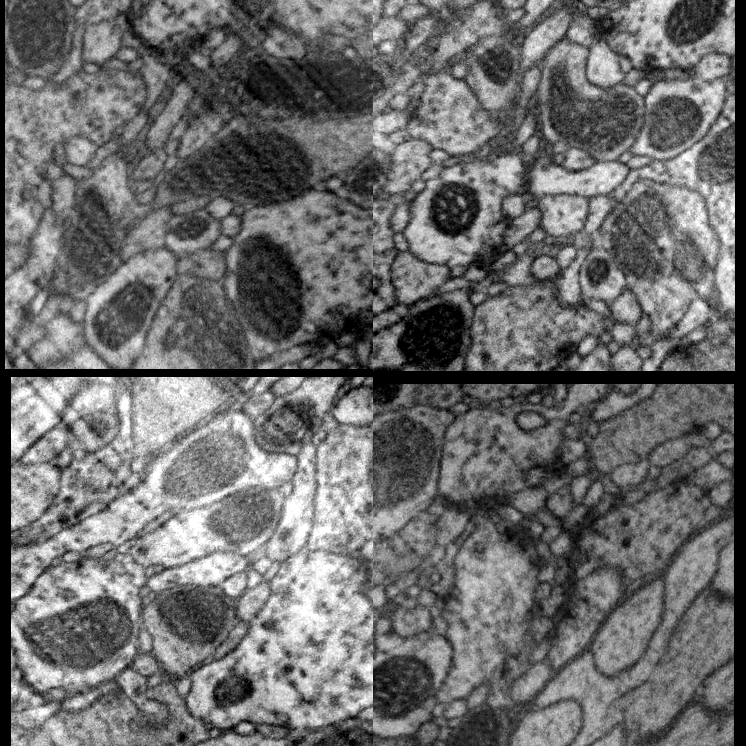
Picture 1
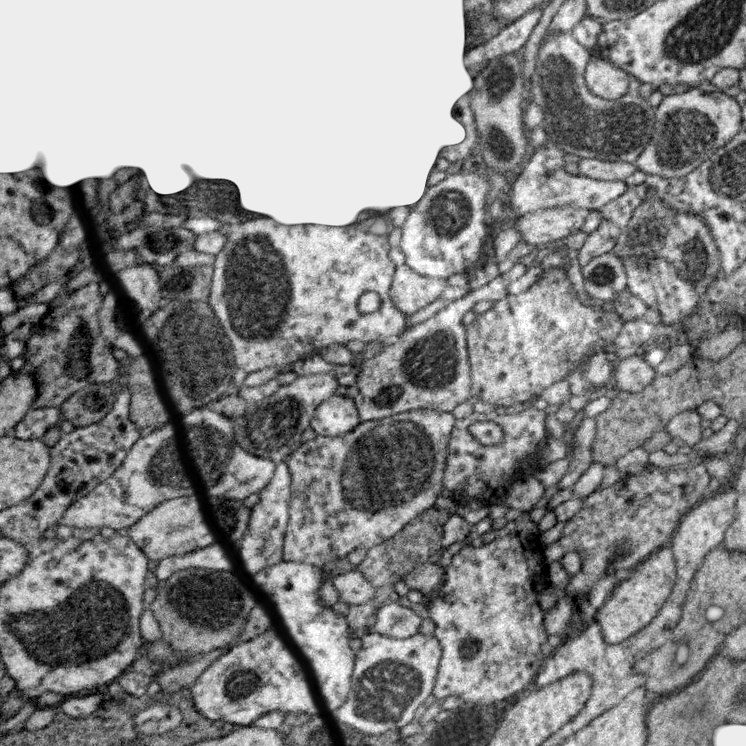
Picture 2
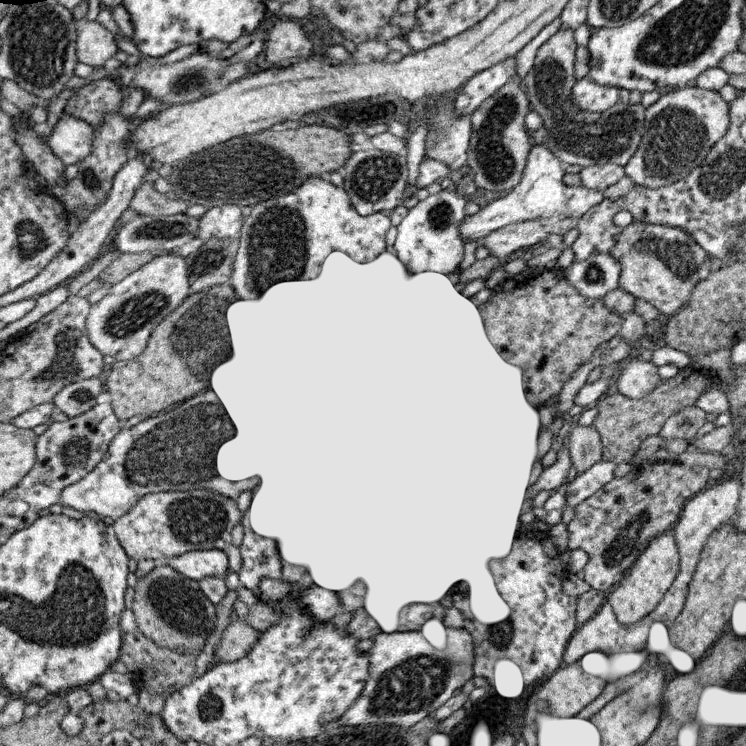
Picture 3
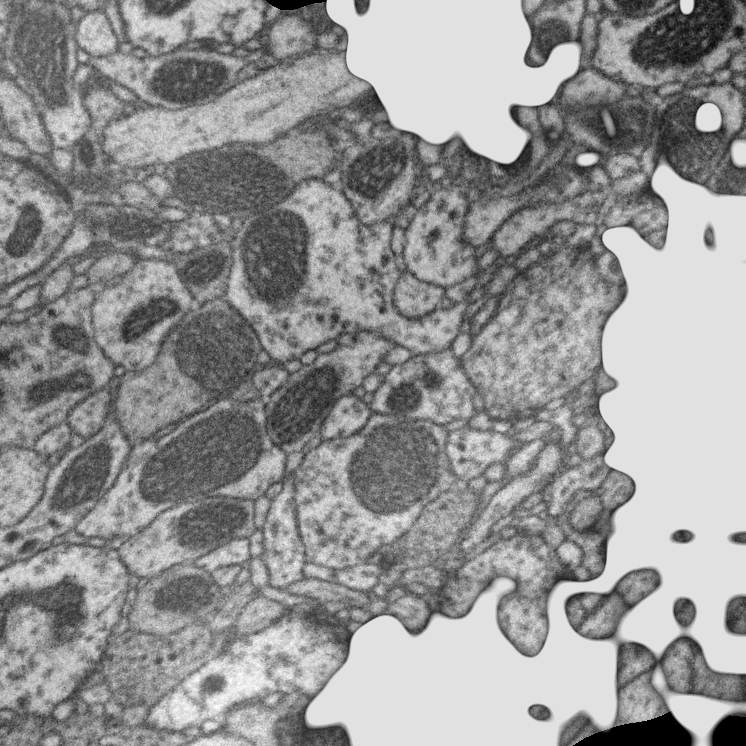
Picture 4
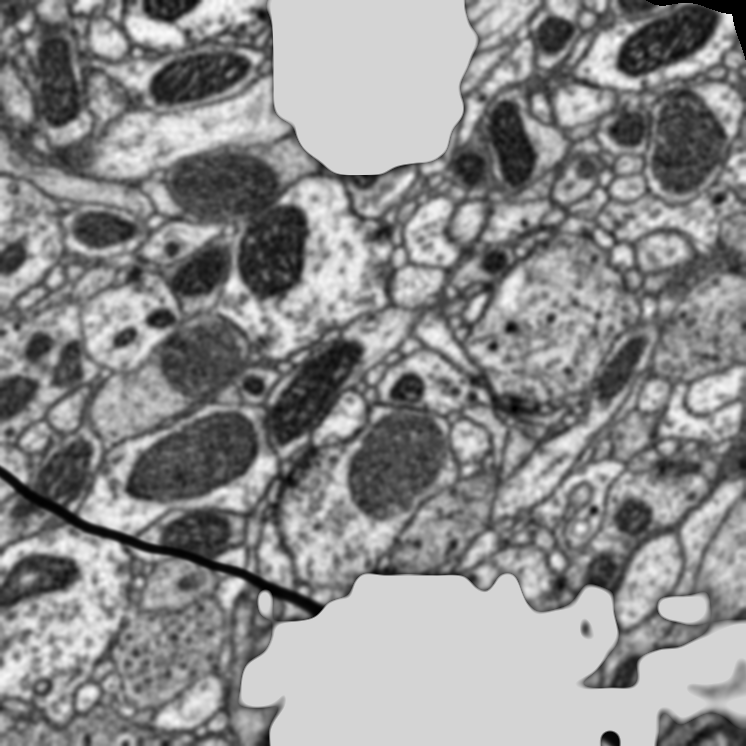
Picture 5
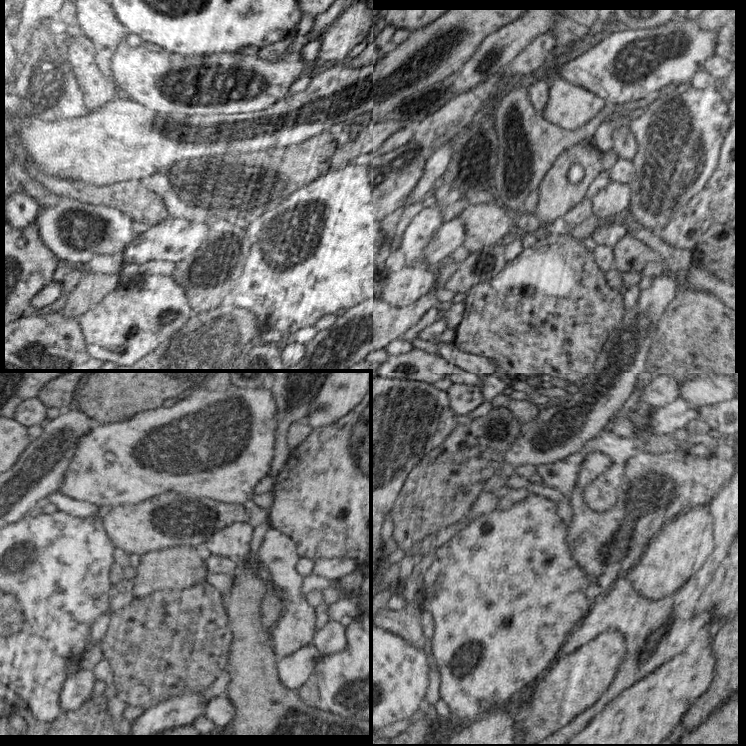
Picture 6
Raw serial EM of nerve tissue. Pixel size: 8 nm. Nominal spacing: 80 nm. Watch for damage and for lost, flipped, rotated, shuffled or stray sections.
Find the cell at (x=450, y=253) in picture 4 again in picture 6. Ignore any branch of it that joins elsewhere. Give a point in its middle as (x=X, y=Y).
(x=421, y=230)

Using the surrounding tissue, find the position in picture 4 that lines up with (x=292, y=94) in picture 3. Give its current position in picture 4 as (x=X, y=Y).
(x=288, y=98)

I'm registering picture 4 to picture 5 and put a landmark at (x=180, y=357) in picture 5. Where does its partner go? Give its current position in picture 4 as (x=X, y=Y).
(x=192, y=350)

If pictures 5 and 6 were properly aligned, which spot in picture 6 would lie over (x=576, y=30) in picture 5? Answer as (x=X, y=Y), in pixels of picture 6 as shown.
(x=581, y=29)

